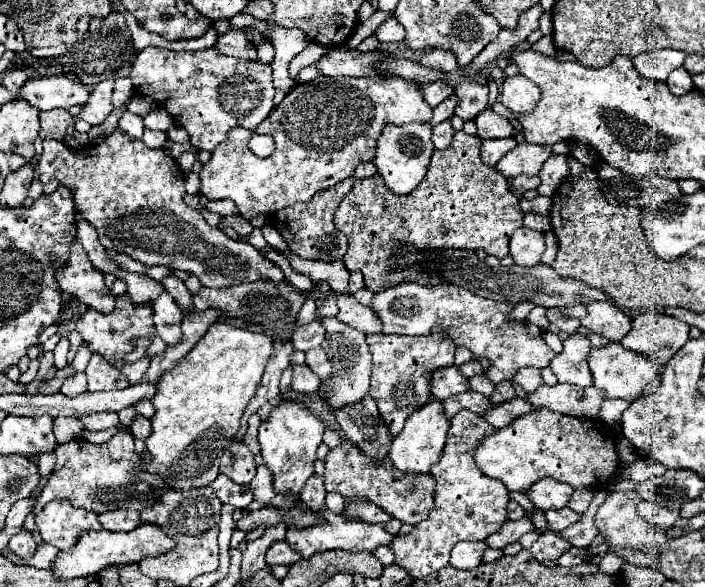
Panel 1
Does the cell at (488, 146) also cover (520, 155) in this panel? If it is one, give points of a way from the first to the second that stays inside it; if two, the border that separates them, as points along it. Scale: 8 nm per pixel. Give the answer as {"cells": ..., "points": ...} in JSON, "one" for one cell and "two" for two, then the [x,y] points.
{"cells":"two","points":[[494,167],[500,162],[500,159],[502,159],[502,157],[505,157],[514,147],[516,147],[517,144]]}

